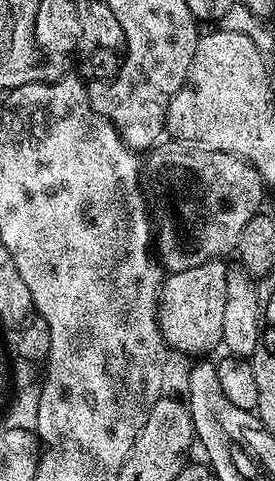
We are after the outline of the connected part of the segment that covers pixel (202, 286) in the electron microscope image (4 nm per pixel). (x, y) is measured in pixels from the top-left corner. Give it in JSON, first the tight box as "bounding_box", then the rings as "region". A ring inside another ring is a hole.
{"bounding_box":[158,260,227,356],"region":[[[222,260],[205,262],[184,272],[167,273],[158,296],[158,326],[162,329],[162,341],[167,347],[179,350],[182,354],[206,356],[209,350],[222,346],[224,332],[224,296],[226,295],[227,263]]]}

